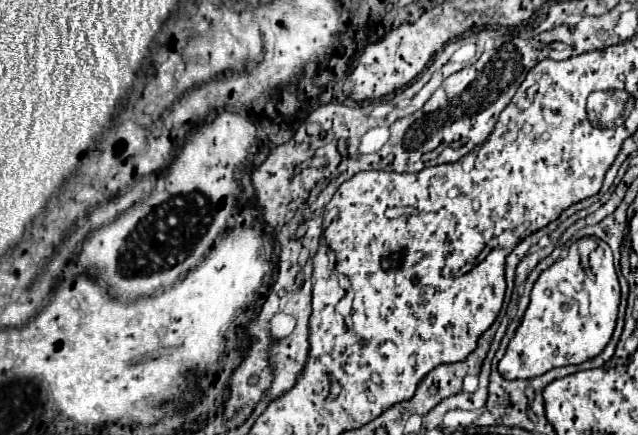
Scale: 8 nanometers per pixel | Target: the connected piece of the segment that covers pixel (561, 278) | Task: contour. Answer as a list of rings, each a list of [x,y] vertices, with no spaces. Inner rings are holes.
[[[596,240],[596,248],[588,254],[588,260],[582,262],[578,246],[580,246],[580,242],[574,242],[570,246],[570,254],[566,258],[554,262],[536,280],[532,294],[530,294],[530,306],[528,306],[514,338],[510,340],[504,358],[498,364],[498,372],[502,374],[502,378],[530,380],[530,378],[542,376],[544,372],[558,368],[558,366],[582,364],[582,362],[592,360],[598,354],[602,354],[602,350],[610,342],[614,324],[616,324],[616,316],[618,316],[618,304],[620,304],[620,284],[618,284],[618,276],[614,272],[614,264],[612,264],[612,252],[606,242]]]

